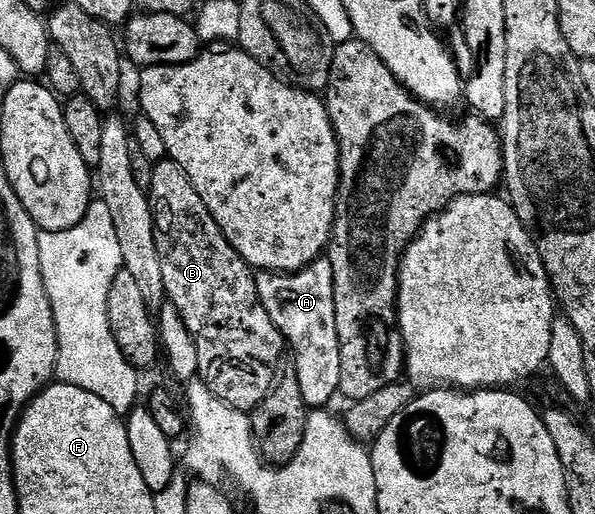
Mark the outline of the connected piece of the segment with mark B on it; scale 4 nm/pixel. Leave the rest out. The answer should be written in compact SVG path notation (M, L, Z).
M164 159L153 165L149 196L153 202L155 238L157 239L157 251L161 255L161 276L165 278L167 301L179 312L181 319L185 323L185 327L189 331L189 335L193 335L193 339L197 343L197 363L199 364L198 380L204 381L209 387L209 391L213 391L213 395L217 395L217 399L221 399L230 409L253 410L271 394L272 388L277 380L275 368L279 365L279 356L285 353L284 339L277 331L273 319L269 319L269 311L265 311L265 307L257 295L255 273L251 266L245 264L241 259L241 255L237 255L237 251L233 251L229 239L225 239L225 235L221 231L221 227L217 227L213 215L209 215L209 207L205 207L201 195L197 195L197 191L191 186L189 175L185 175L185 171L176 161Z

